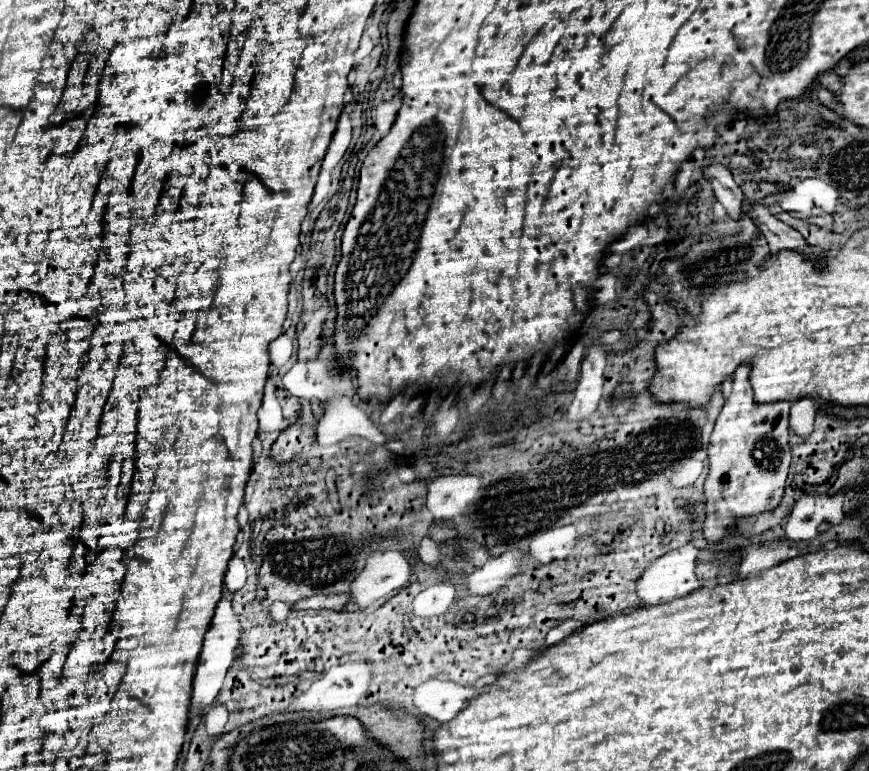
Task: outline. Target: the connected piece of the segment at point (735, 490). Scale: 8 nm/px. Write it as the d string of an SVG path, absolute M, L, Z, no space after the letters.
M742 364L732 382L732 394L726 400L708 446L708 478L704 484L706 494L706 520L702 526L704 538L712 544L722 542L740 518L758 516L776 510L784 496L784 484L790 468L788 446L788 410L790 402L756 404L752 400L752 386L748 380L750 368Z

